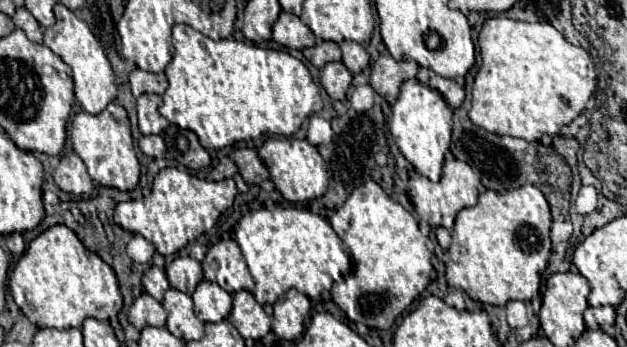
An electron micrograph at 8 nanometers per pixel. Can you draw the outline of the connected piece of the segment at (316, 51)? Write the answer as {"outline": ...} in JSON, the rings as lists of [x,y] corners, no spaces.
{"outline":[[[317,41],[315,47],[303,49],[303,55],[311,61],[311,65],[315,65],[317,69],[321,69],[325,63],[329,61],[341,61],[341,51],[339,45],[333,41]]]}

